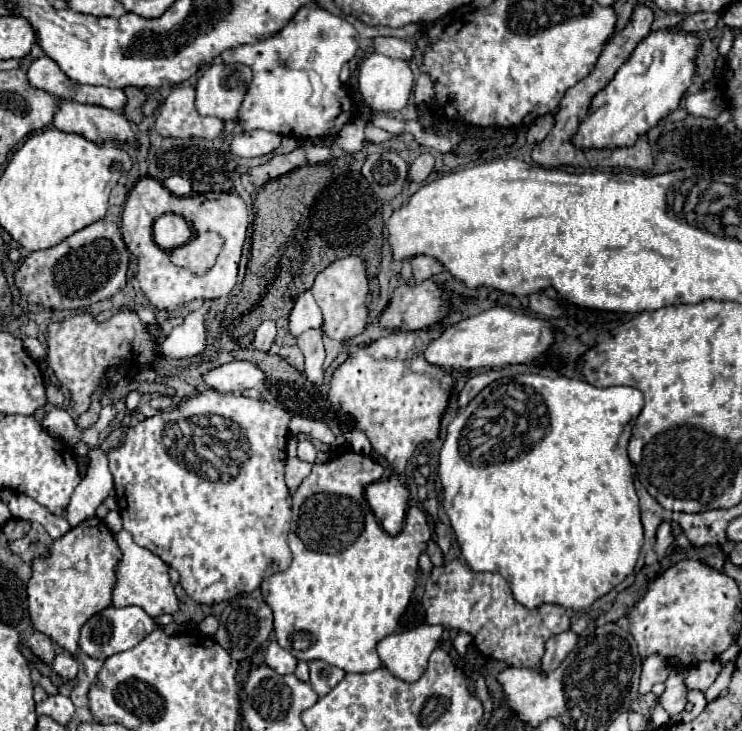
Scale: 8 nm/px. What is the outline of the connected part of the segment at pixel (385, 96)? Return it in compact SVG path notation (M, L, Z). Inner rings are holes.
M372 52L360 66L358 86L364 102L376 112L402 110L414 88L410 64Z

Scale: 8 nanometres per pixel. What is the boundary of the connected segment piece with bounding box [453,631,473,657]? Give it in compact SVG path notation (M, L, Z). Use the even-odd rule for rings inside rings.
M460 631L455 638L453 645L461 657L464 657L468 645L472 642L473 638L465 632Z

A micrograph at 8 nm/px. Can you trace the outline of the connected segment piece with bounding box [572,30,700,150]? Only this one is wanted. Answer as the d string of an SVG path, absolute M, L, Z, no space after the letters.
M658 30L650 32L630 54L630 58L618 68L614 78L592 98L588 116L580 122L578 132L572 136L572 142L580 150L588 148L624 148L632 146L642 134L654 128L662 118L666 118L672 110L678 108L682 94L692 84L692 76L696 72L696 54L698 54L700 40L696 34L686 32L668 32Z

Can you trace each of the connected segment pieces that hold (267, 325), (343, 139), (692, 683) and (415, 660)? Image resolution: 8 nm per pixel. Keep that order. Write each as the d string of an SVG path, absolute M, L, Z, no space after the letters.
M274 320L262 322L262 324L256 328L254 348L260 350L260 352L268 352L268 348L270 348L272 342L274 342L274 336L276 336L276 322L274 322Z
M352 120L348 122L340 134L336 136L336 144L350 154L362 152L366 146L366 138L364 138L364 122L362 120Z
M712 660L712 662L700 662L698 666L694 666L690 672L688 672L688 678L686 678L686 686L690 690L706 690L718 676L722 664L720 660Z
M422 624L382 638L376 646L382 666L404 682L416 682L426 670L428 656L438 646L443 632L441 625Z

